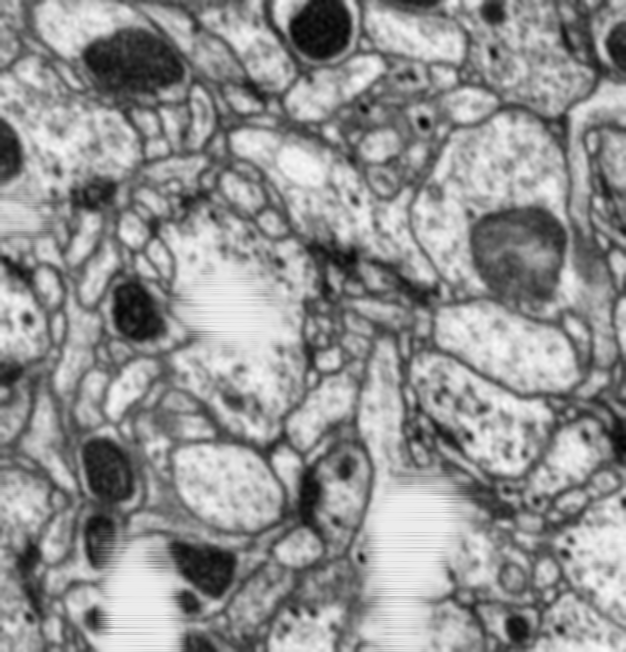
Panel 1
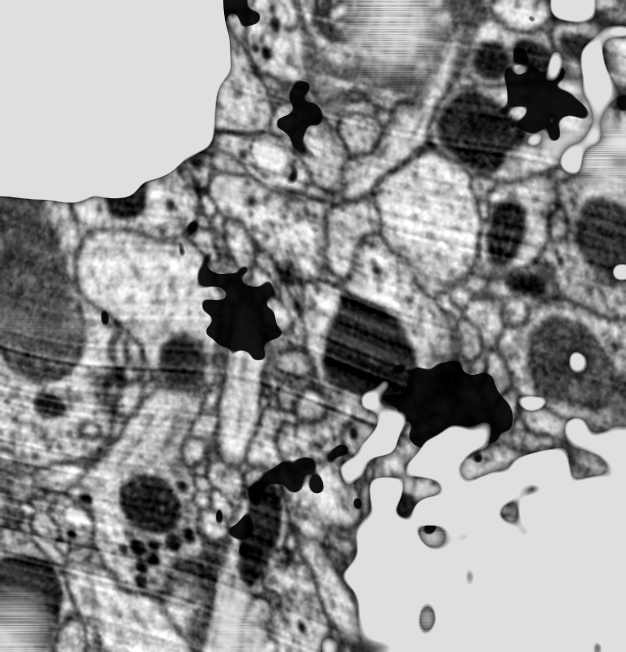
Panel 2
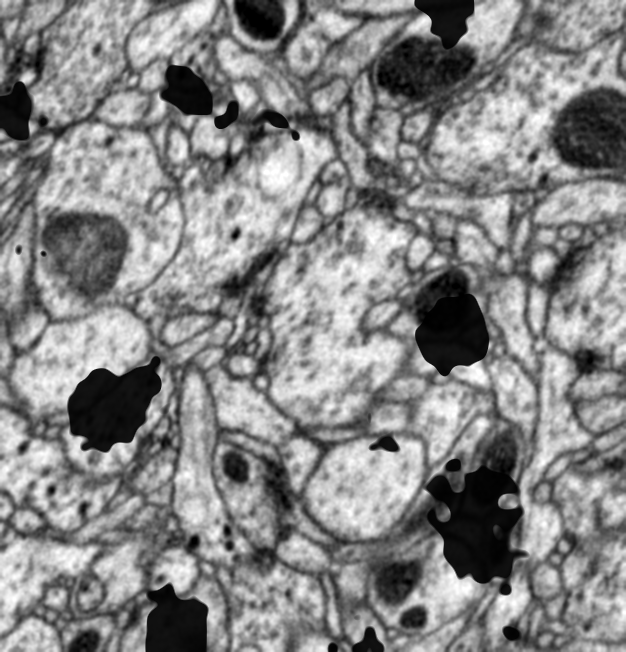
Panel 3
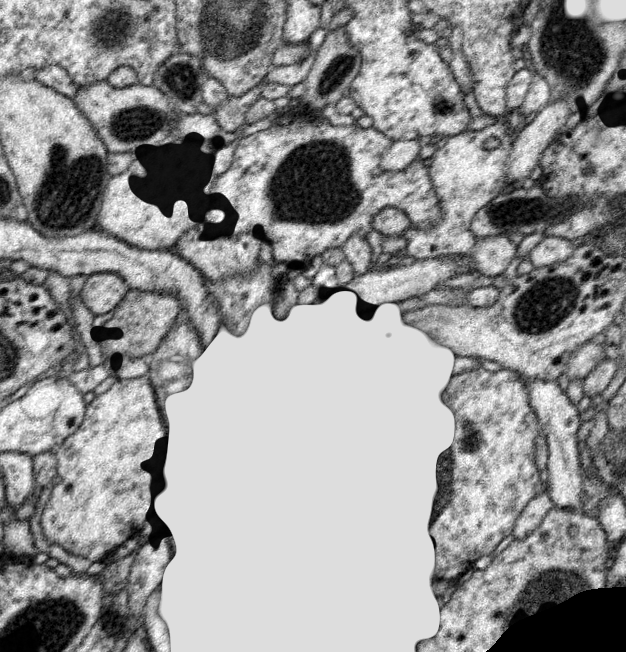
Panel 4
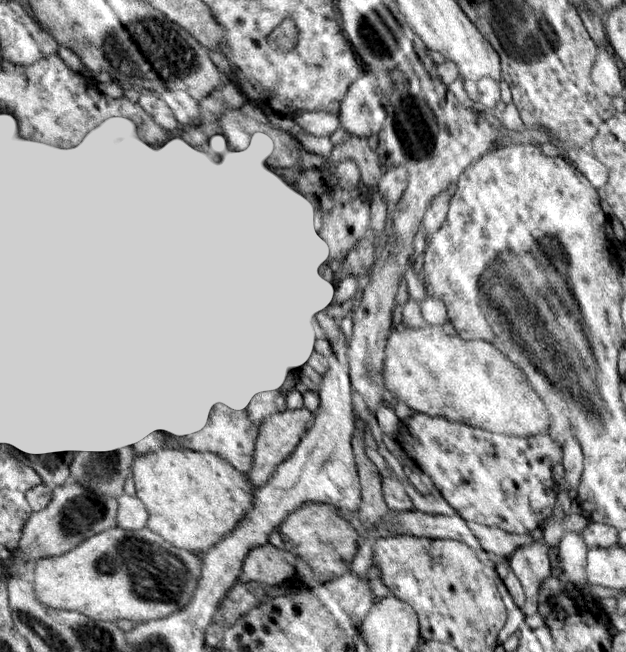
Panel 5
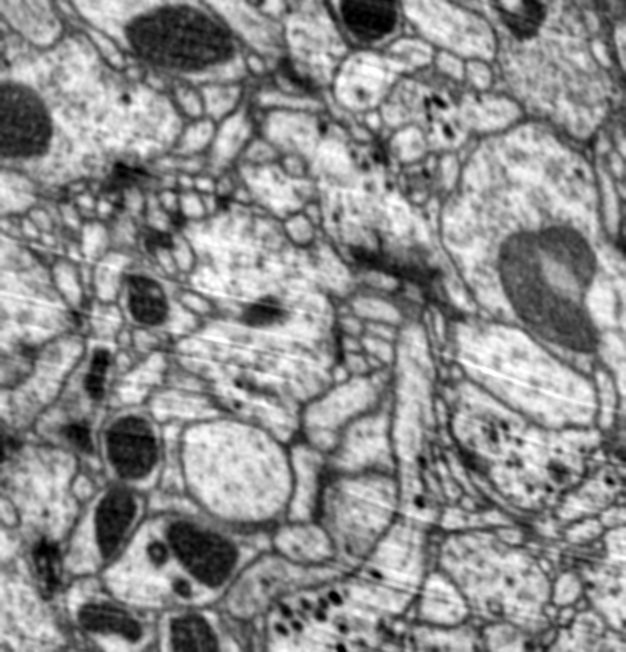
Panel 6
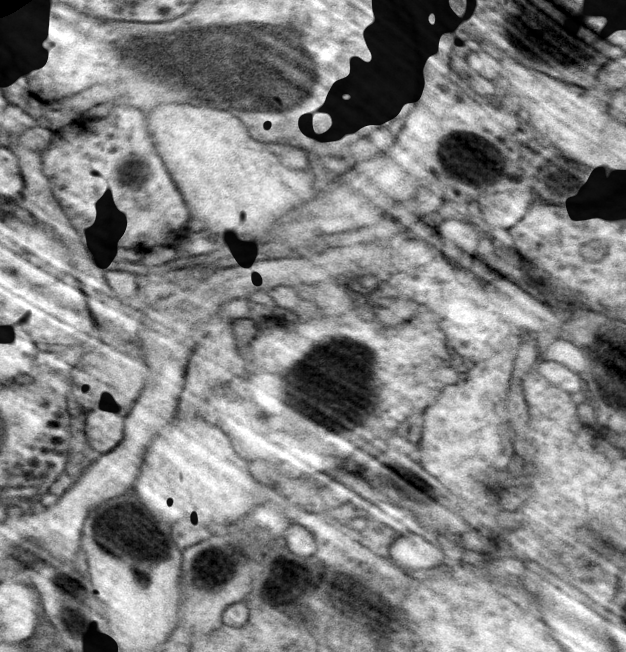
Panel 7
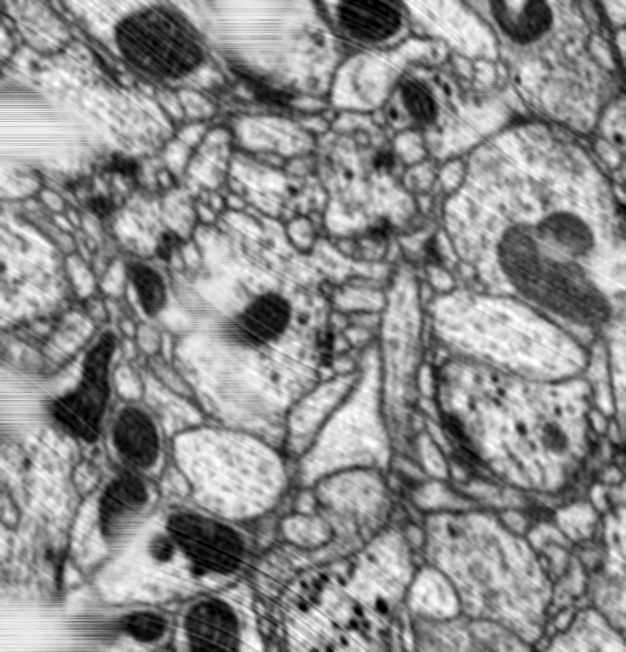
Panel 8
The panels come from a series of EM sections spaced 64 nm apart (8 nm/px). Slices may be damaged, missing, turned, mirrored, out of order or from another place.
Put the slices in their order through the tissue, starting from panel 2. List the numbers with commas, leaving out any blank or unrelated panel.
2, 4, 7, 5, 8, 6, 1, 3

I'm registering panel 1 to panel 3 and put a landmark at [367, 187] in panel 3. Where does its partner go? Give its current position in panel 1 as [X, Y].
[206, 187]

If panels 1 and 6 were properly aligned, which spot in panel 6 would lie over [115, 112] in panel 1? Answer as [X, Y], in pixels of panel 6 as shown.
[160, 93]

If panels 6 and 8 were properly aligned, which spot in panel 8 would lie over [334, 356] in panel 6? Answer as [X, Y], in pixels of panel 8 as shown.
[323, 359]

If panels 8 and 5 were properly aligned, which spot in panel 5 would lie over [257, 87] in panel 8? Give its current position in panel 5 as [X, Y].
[265, 100]

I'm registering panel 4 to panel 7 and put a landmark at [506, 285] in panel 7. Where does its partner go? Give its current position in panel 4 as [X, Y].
[514, 192]

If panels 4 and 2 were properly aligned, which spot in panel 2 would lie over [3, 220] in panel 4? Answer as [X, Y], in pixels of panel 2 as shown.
[471, 61]

